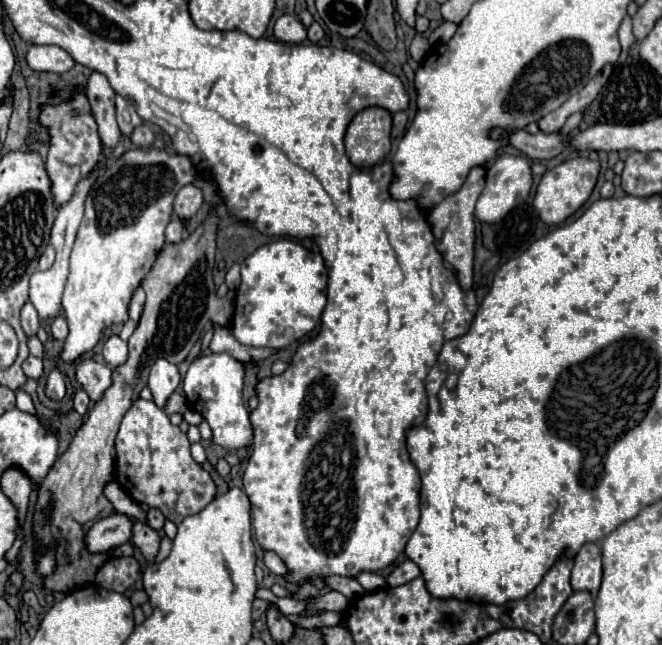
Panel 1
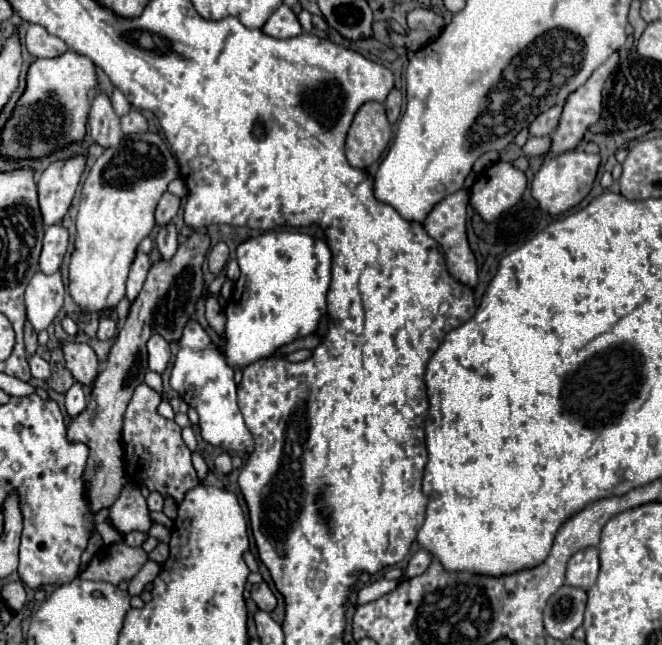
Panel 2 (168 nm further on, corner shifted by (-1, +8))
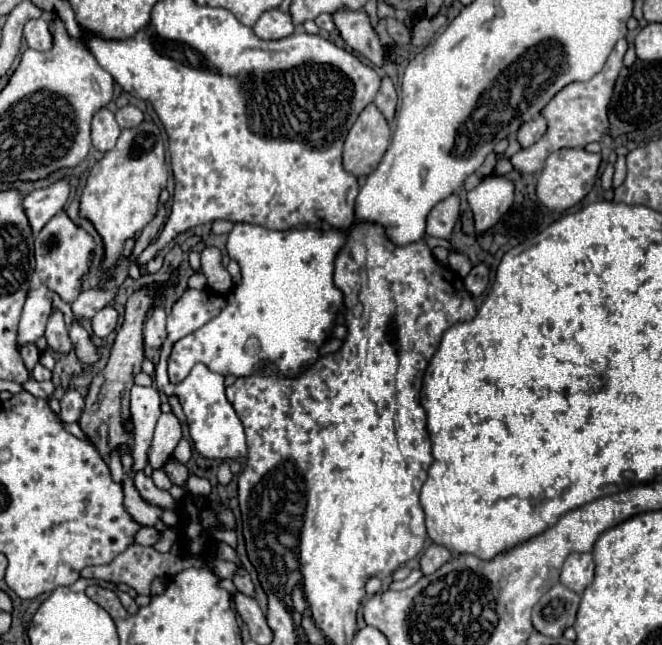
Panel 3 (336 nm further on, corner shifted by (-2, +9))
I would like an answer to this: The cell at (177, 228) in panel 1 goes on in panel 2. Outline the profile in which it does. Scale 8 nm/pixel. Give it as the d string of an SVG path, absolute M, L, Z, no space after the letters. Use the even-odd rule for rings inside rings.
M172 222L160 228L160 232L156 236L156 244L158 244L160 254L162 254L164 260L170 260L174 256L176 248L178 248L178 230Z

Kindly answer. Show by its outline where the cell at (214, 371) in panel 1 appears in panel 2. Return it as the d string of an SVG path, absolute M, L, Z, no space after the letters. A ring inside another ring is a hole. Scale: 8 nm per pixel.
M194 320L186 324L186 332L182 334L182 340L178 344L180 344L180 350L176 354L176 362L170 372L170 386L180 394L180 398L188 406L196 408L200 416L202 438L228 452L250 454L254 450L254 438L248 426L244 424L242 412L238 408L234 368L226 362L224 354L212 344L204 328Z

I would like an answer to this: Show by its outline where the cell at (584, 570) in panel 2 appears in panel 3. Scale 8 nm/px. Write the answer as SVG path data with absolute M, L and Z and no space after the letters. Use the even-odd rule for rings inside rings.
M571 553L563 563L561 583L581 595L593 579L593 569L595 565L591 553Z

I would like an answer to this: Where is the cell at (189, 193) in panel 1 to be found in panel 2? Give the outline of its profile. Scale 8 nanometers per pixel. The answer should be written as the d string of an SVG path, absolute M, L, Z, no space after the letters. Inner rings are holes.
M166 192L162 196L162 200L158 202L158 206L156 206L156 222L158 224L168 224L176 216L180 206L182 206L182 198Z

